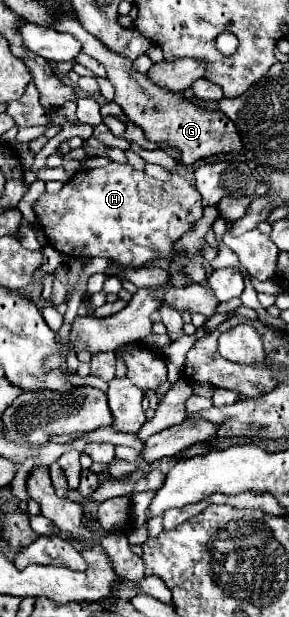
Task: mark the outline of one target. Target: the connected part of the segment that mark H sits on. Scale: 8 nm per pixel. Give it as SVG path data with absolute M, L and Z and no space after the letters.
M109 162L105 168L75 172L59 194L43 194L33 210L57 252L69 258L103 256L121 266L145 266L155 258L171 258L173 242L203 214L203 204L201 194L183 174L173 172L163 186L155 186L129 162Z

